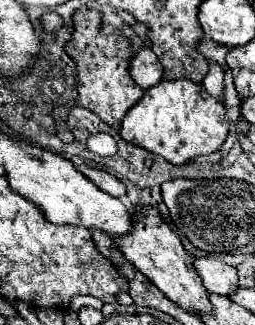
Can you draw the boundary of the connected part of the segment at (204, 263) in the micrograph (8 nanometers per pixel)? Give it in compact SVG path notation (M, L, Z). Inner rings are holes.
M195 257L193 265L203 279L203 285L209 293L231 295L239 287L237 269L215 259L215 257Z

